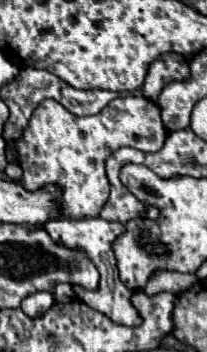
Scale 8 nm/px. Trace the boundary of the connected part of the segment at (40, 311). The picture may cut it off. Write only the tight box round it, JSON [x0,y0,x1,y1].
[21,292,55,318]

